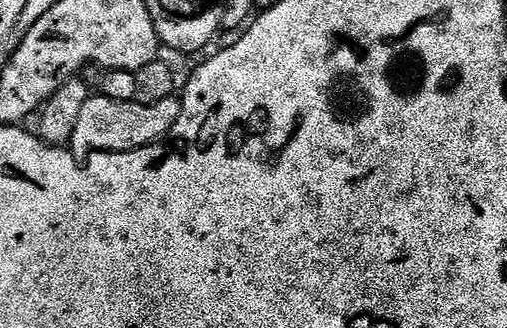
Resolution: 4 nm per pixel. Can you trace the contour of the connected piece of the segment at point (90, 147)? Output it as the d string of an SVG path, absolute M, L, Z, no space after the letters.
M91 96L85 108L81 108L73 142L86 152L127 154L130 150L140 150L142 146L162 143L170 135L173 124L177 124L177 116L181 116L181 102L175 96L148 106L134 100L114 102L111 98Z

